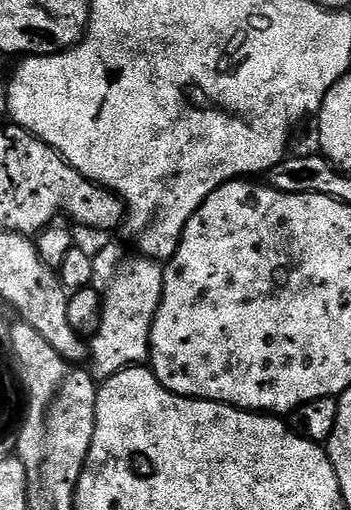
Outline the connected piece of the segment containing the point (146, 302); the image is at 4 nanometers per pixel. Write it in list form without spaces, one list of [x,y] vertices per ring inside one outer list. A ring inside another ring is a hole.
[[[106,246],[93,259],[92,289],[102,301],[102,319],[100,328],[88,342],[88,369],[95,379],[105,380],[149,359],[150,329],[162,299],[164,270],[154,263],[157,261],[153,257],[122,246]]]

